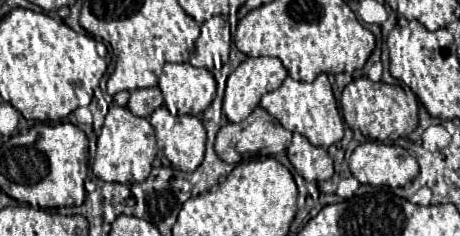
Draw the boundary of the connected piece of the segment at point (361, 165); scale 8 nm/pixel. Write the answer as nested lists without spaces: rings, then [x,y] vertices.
[[[364,142],[350,156],[350,172],[360,184],[398,188],[414,180],[420,168],[416,158],[402,146]]]

